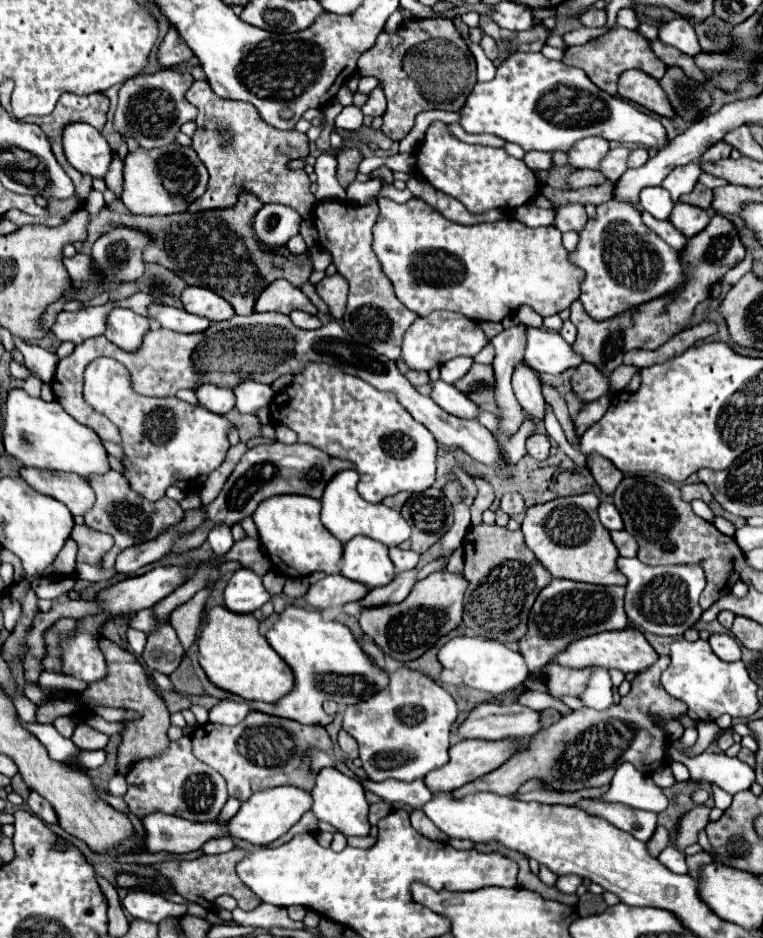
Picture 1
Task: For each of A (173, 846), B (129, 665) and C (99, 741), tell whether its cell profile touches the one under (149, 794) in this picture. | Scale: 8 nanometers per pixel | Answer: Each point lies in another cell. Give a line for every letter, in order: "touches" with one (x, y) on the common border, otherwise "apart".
A: touches (179, 815)
B: touches (149, 757)
C: apart

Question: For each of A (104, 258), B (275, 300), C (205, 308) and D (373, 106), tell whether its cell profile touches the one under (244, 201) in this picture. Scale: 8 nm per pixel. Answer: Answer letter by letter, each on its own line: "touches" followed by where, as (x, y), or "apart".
A: touches (130, 228)
B: touches (269, 285)
C: touches (215, 293)
D: apart

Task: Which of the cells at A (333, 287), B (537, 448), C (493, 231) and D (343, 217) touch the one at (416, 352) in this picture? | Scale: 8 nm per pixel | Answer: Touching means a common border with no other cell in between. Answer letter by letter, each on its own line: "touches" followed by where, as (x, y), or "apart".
A: apart
B: apart
C: touches (451, 311)
D: touches (403, 336)

